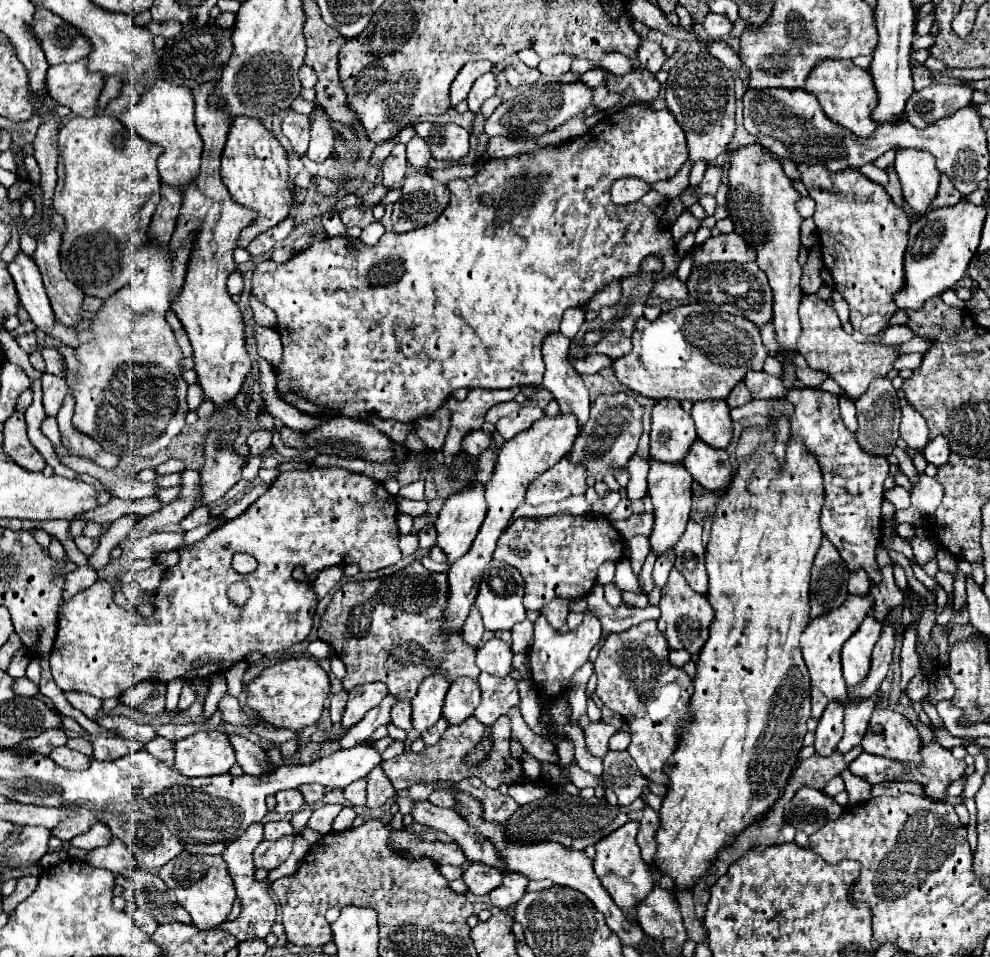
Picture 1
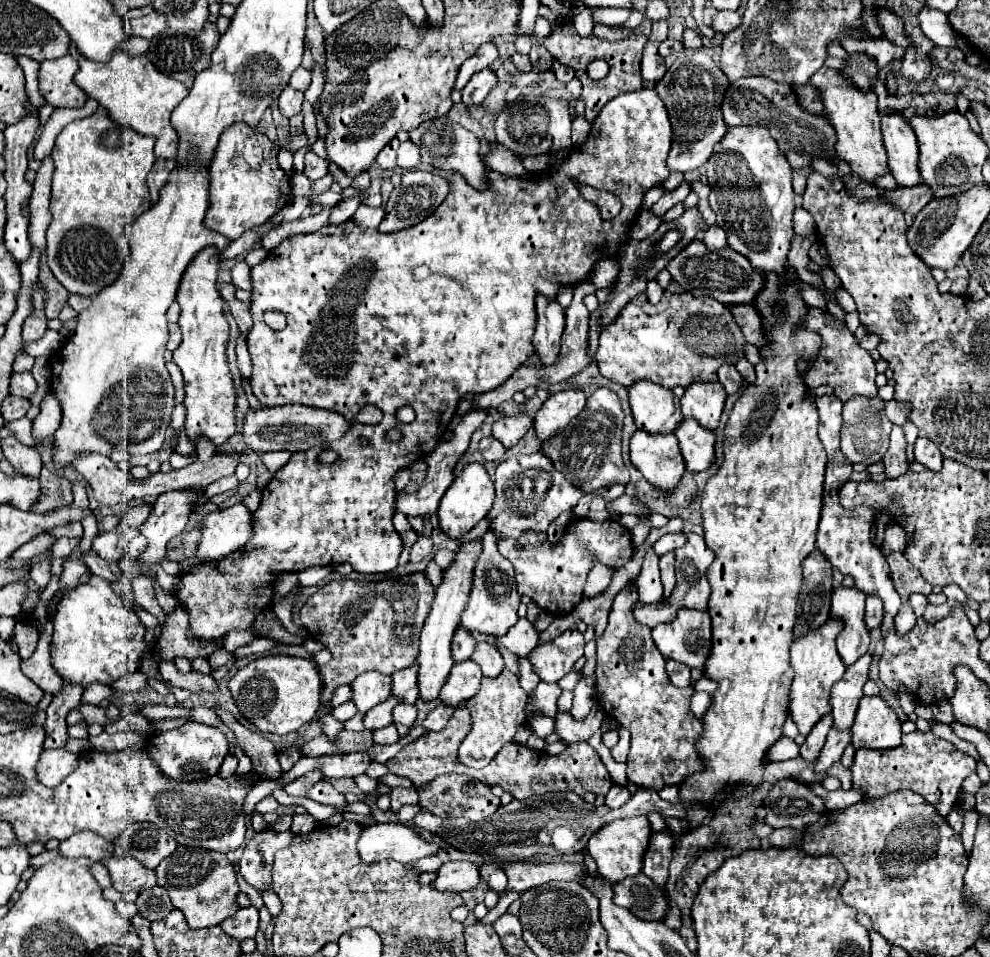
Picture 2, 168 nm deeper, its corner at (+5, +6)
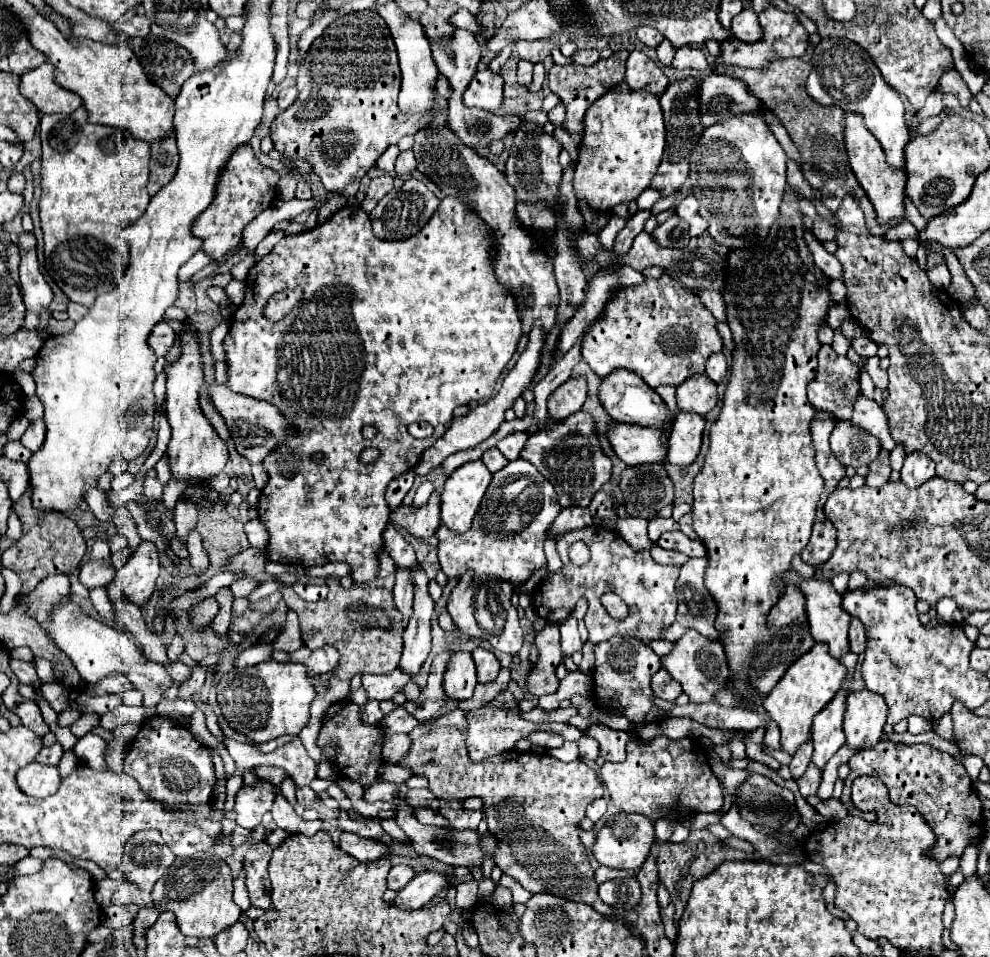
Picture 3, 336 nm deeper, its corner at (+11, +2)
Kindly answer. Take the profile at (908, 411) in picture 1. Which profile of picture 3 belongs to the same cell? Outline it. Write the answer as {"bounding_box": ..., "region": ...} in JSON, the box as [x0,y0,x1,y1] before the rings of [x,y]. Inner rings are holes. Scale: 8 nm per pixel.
{"bounding_box":[849,396,895,450],"region":[[[865,396],[857,398],[857,406],[853,406],[853,418],[849,418],[849,422],[859,426],[861,430],[865,430],[867,434],[873,434],[881,442],[883,450],[893,450],[895,448],[895,442],[889,434],[887,416],[875,404],[875,400],[865,398]]]}

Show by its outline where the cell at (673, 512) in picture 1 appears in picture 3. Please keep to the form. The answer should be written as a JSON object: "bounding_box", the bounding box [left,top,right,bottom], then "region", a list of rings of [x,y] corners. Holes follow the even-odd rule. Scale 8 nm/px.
{"bounding_box":[607,422,667,464],"region":[[[609,422],[607,438],[619,460],[625,464],[649,464],[665,462],[667,438],[659,428],[629,426],[619,422]]]}

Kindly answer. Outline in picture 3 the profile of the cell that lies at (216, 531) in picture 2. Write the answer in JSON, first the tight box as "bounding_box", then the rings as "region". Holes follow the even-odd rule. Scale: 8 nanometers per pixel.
{"bounding_box":[245,518,269,550],"region":[[[259,518],[249,520],[249,522],[245,524],[245,534],[247,534],[251,546],[255,546],[255,548],[265,550],[265,546],[269,544],[269,532],[267,532],[267,528],[261,524]]]}

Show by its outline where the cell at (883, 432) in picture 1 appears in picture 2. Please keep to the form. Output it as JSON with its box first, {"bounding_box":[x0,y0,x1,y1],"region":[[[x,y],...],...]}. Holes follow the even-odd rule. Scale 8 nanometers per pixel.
{"bounding_box":[841,398,893,466],"region":[[[851,398],[843,404],[843,428],[841,428],[841,450],[849,462],[861,462],[865,466],[875,464],[883,458],[889,446],[889,434],[893,424],[883,414],[885,400],[875,398]]]}

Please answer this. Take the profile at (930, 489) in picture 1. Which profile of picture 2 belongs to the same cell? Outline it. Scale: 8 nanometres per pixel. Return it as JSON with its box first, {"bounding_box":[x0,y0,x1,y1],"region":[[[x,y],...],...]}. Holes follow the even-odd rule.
{"bounding_box":[883,425,909,478],"region":[[[894,425],[890,434],[889,450],[883,456],[887,478],[897,478],[897,476],[909,472],[905,446],[907,446],[907,440],[905,440],[901,427]]]}

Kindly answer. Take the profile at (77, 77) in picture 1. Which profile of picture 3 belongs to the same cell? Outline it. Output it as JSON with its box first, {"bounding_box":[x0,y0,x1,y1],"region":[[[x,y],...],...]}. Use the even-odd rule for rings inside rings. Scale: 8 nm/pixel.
{"bounding_box":[21,62,83,114],"region":[[[49,62],[21,76],[21,94],[41,114],[55,114],[55,112],[73,114],[83,104],[81,96],[55,84],[53,66],[49,66]]]}

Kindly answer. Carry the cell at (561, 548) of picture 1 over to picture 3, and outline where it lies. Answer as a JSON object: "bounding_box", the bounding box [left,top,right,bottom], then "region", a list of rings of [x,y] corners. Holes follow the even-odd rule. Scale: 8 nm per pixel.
{"bounding_box":[533,526,679,645],"region":[[[585,526],[561,534],[559,556],[563,560],[563,570],[553,576],[553,590],[549,592],[547,598],[543,598],[541,590],[547,586],[547,580],[543,580],[535,590],[535,598],[533,598],[537,616],[543,618],[547,624],[555,624],[555,622],[561,624],[565,616],[571,614],[579,598],[587,600],[588,610],[583,620],[588,630],[588,640],[595,645],[617,634],[637,638],[639,642],[649,644],[653,640],[661,640],[661,630],[673,624],[673,618],[677,614],[675,582],[679,576],[679,566],[657,564],[647,550],[635,552],[631,546],[627,546],[627,542],[621,536],[617,536],[615,532],[603,526]],[[581,540],[589,546],[591,558],[585,566],[575,566],[571,564],[567,554],[569,554],[569,546]],[[605,592],[615,592],[629,606],[629,616],[625,620],[615,620],[607,614],[601,603],[601,596]]]}

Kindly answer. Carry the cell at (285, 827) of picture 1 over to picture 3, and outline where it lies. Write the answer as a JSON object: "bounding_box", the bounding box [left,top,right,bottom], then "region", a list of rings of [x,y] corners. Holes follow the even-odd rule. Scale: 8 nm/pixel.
{"bounding_box":[235,780,277,830],"region":[[[259,780],[253,786],[243,786],[235,798],[237,824],[247,830],[257,828],[261,824],[263,814],[271,810],[275,796],[277,796],[277,786],[267,780]]]}

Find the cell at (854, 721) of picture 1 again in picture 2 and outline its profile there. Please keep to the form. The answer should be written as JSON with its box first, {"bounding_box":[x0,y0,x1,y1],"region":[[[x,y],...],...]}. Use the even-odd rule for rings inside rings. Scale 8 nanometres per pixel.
{"bounding_box":[815,728,851,774],"region":[[[833,728],[827,734],[827,742],[825,742],[825,746],[823,746],[823,750],[821,750],[819,758],[817,758],[815,772],[817,774],[823,774],[833,762],[839,762],[841,754],[843,754],[843,750],[845,750],[845,746],[849,742],[851,742],[851,730],[849,728],[847,730],[835,730]]]}

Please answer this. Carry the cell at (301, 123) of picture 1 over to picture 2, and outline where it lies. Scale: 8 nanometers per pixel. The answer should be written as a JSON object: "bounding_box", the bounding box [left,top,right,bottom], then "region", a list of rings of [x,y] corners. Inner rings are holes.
{"bounding_box":[279,90,303,118],"region":[[[283,90],[281,96],[279,96],[279,110],[285,118],[291,118],[295,114],[299,114],[302,111],[303,93],[297,92],[297,90]]]}

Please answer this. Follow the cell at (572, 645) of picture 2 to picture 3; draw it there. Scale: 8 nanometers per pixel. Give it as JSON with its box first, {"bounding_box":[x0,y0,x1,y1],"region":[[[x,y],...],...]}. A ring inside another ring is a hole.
{"bounding_box":[559,616,583,656],"region":[[[569,616],[565,622],[559,624],[559,628],[561,628],[561,652],[571,656],[573,652],[581,650],[583,642],[577,632],[577,620],[573,616]]]}

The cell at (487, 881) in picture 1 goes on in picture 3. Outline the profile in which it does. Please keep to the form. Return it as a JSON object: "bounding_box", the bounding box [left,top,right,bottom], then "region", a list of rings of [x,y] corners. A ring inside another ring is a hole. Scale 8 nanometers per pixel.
{"bounding_box":[391,872,447,910],"region":[[[419,872],[397,892],[391,904],[405,910],[417,910],[433,896],[437,896],[443,888],[447,888],[447,878],[441,872]]]}

